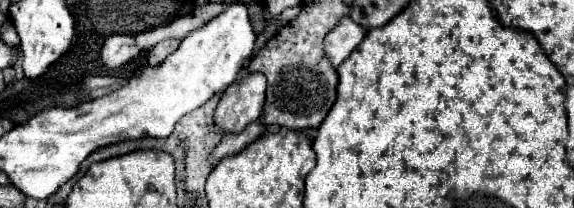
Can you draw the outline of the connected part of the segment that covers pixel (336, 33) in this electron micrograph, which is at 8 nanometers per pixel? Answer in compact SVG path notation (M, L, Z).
M342 18L340 24L326 36L326 56L330 58L332 66L338 68L350 52L358 46L358 42L366 36L366 28L358 26L352 18Z

